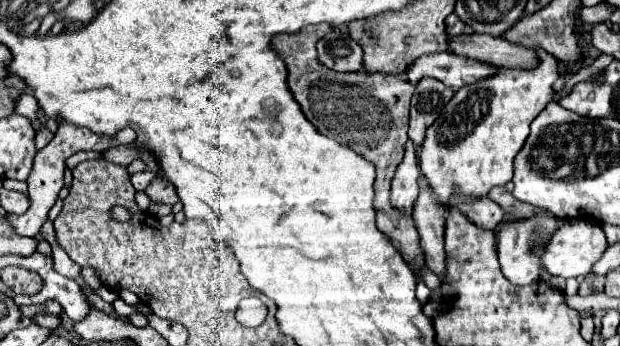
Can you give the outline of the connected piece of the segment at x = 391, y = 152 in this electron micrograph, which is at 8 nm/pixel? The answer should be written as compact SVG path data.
M320 24L320 26L308 26L298 34L280 34L274 36L272 46L274 50L284 58L286 66L288 66L288 86L292 88L294 100L300 104L304 116L316 126L316 130L332 140L338 140L340 144L352 148L356 154L364 156L366 160L370 160L376 166L376 182L374 182L374 208L376 208L376 224L378 230L382 234L386 234L390 240L394 240L400 246L400 252L404 254L404 260L412 266L412 268L420 268L424 266L424 256L418 244L418 232L414 228L412 218L400 216L398 210L392 208L390 204L390 182L392 176L400 164L400 160L404 158L404 144L408 142L408 110L410 110L410 98L414 92L414 86L406 80L402 80L400 76L394 74L384 74L384 72L332 72L330 68L324 68L324 64L320 64L318 56L316 56L316 42L330 30L328 24Z

